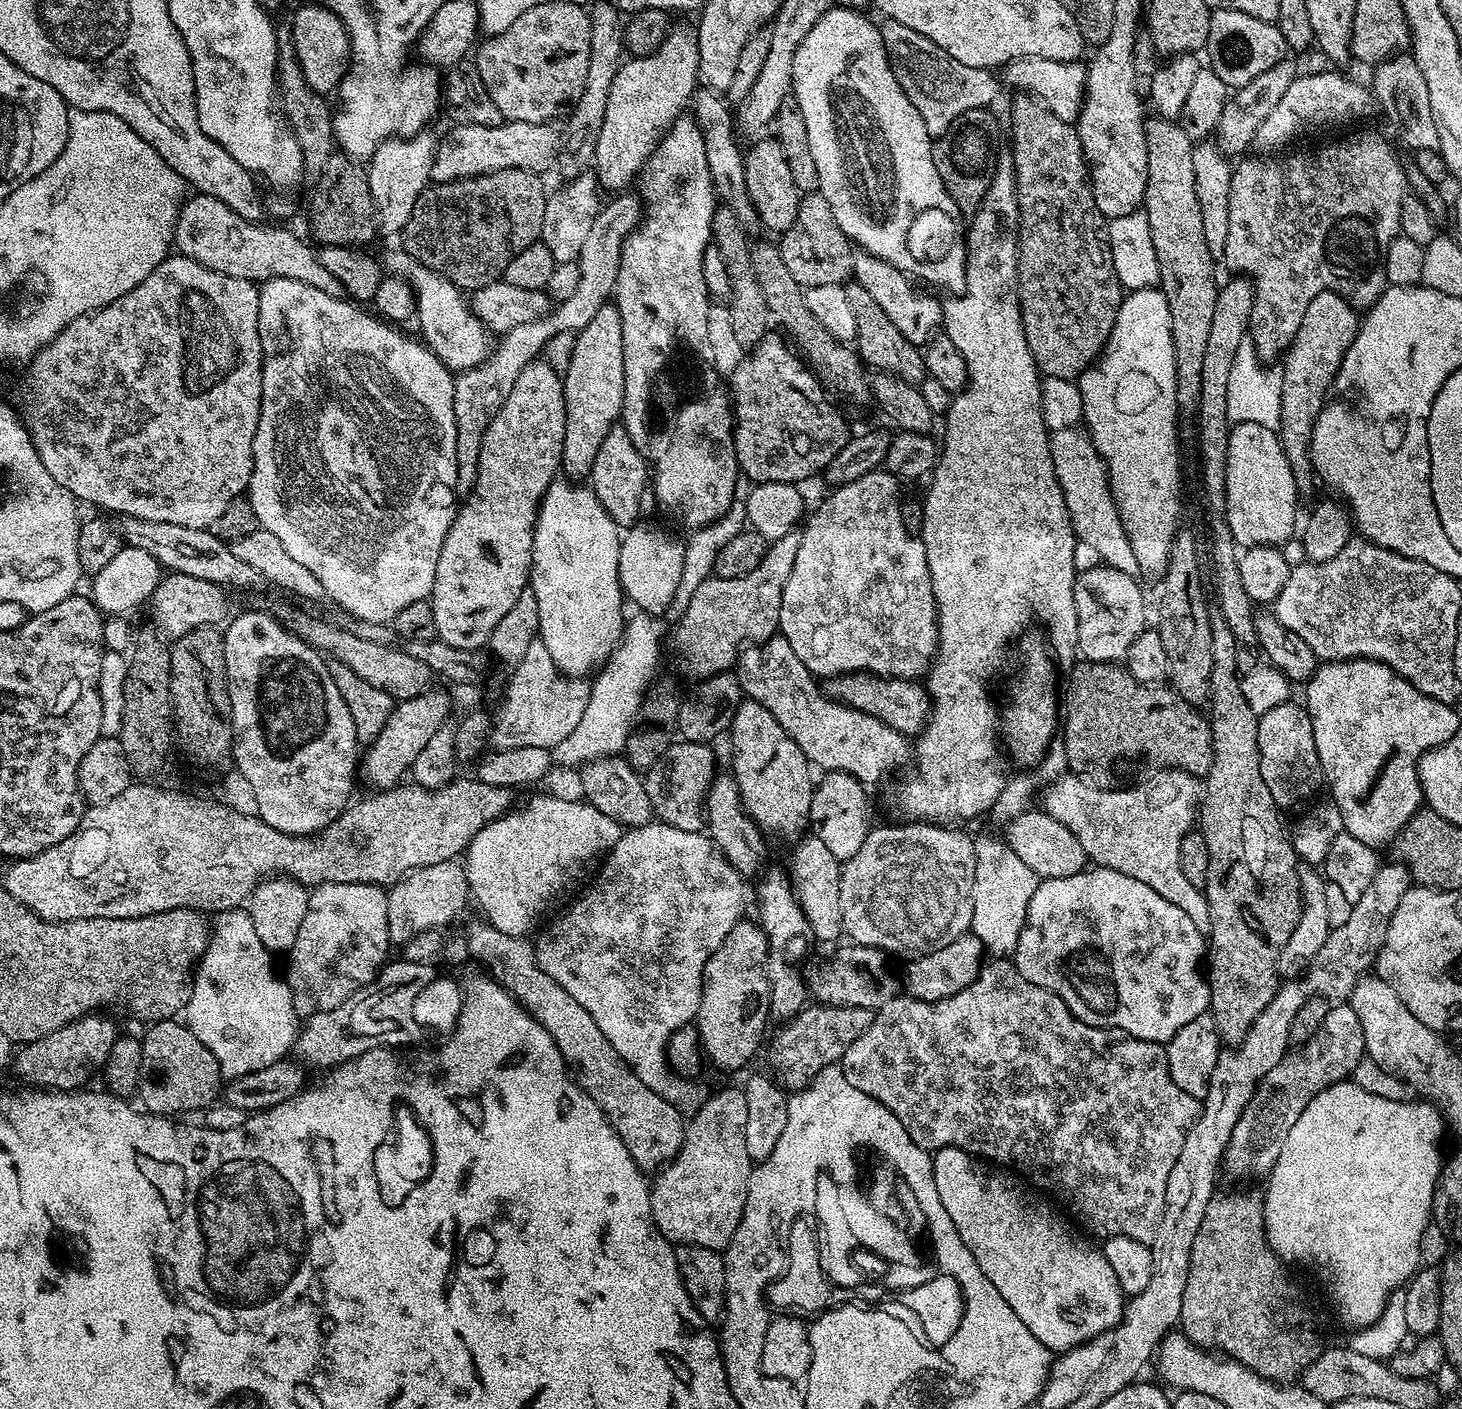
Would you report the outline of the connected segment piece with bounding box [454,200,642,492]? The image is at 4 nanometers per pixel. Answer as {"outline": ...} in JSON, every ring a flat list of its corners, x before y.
{"outline":[[612,200,603,205,601,207,600,212,596,215,594,218,594,226,590,226,590,234,586,234,586,242,582,242,582,250,580,251,580,259,578,261,578,269,580,268,580,277,576,280,576,285,572,288,572,293,569,294,568,297,565,298,564,301,559,301,558,306,553,307,551,313,539,320,531,320,530,322,526,323,520,323,518,326,514,326,512,328,509,328,507,332,503,333,499,340,500,342,497,344,495,343,494,351,489,355,487,360,484,360,483,363,476,365,473,368,468,369,467,371,463,373,457,373,454,378,455,382,455,390,454,390,454,414,455,414,455,426,456,426,456,442,455,442,455,458,456,458,456,484,457,489,462,492,468,492,471,491,471,488,476,482,476,476,477,476,477,464,478,464,478,458,481,454,481,438,482,434,484,433,485,428,487,428,489,421,492,419,492,416,496,413,497,409,501,407,501,405,504,404,504,400,506,397,509,396,510,390,513,389,514,382,517,381,518,374,522,372,522,370,527,366,528,364,532,363,533,360,537,359,541,355,541,352,543,351,546,344,549,342,550,338,553,338,556,334,562,334,563,332,573,332,575,333,577,330,581,328,585,328,586,325,590,322,590,318,594,318,594,314,598,312,600,307,605,304,605,302,609,299,608,296,612,292,612,287,617,287,618,284,618,277,620,275,620,256,622,253,622,249,626,243,626,238,632,236,634,232,636,232,638,225,641,223,642,220,642,212,639,207,638,209,635,208,632,204,623,204,620,200]]}

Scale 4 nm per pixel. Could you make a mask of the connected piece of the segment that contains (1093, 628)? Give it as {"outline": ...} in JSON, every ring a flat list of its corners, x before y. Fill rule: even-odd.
{"outline":[[1099,566,1081,571,1076,577,1074,586,1074,610,1078,614,1078,642,1079,655,1085,661,1093,664,1114,664,1123,661,1128,655,1130,642,1138,638,1138,634,1146,627,1144,621,1144,596,1140,593,1137,577,1124,574,1122,570]]}

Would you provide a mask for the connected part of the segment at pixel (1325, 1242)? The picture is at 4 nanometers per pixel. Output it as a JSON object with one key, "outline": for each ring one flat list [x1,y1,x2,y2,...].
{"outline":[[1341,1082,1338,1084,1332,1084,1326,1090,1322,1090,1311,1102,1306,1106,1306,1110,1302,1110,1302,1114,1298,1114,1298,1122,1294,1122,1294,1127,1290,1130,1290,1134,1286,1137,1286,1142,1282,1142,1282,1154,1278,1154,1278,1162,1272,1171,1267,1173,1266,1181,1268,1180,1268,1192,1263,1193,1264,1198,1264,1232,1268,1236,1268,1245,1275,1250,1276,1255,1285,1262,1291,1262,1293,1260,1296,1264,1316,1264,1316,1268,1320,1271,1320,1276,1324,1279,1324,1284,1328,1287,1328,1296,1336,1303,1336,1308,1340,1311,1340,1316,1349,1324,1349,1329,1359,1330,1368,1327,1369,1324,1376,1323,1378,1317,1384,1312,1385,1306,1387,1306,1392,1292,1403,1289,1407,1285,1408,1281,1416,1275,1418,1269,1421,1267,1422,1261,1420,1261,1420,1243,1424,1240,1424,1231,1427,1230,1428,1224,1432,1220,1432,1209,1434,1207,1434,1201,1436,1198,1436,1185,1440,1182,1442,1175,1442,1160,1440,1164,1440,1139,1443,1138,1444,1132,1446,1134,1446,1121,1442,1115,1441,1109,1432,1102,1420,1102,1424,1104,1408,1104,1404,1100,1391,1100,1388,1096,1375,1096,1370,1094,1366,1089,1358,1082]]}

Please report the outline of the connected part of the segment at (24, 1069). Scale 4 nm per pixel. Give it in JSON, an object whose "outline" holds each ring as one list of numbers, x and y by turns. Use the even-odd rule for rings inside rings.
{"outline":[[89,1014,80,1017,53,1029,50,1035,25,1043,13,1059,15,1072,30,1086,57,1091,79,1089,88,1076,90,1066,101,1067,109,1056,113,1042,118,1038,113,1022,102,1016,104,1015]]}

